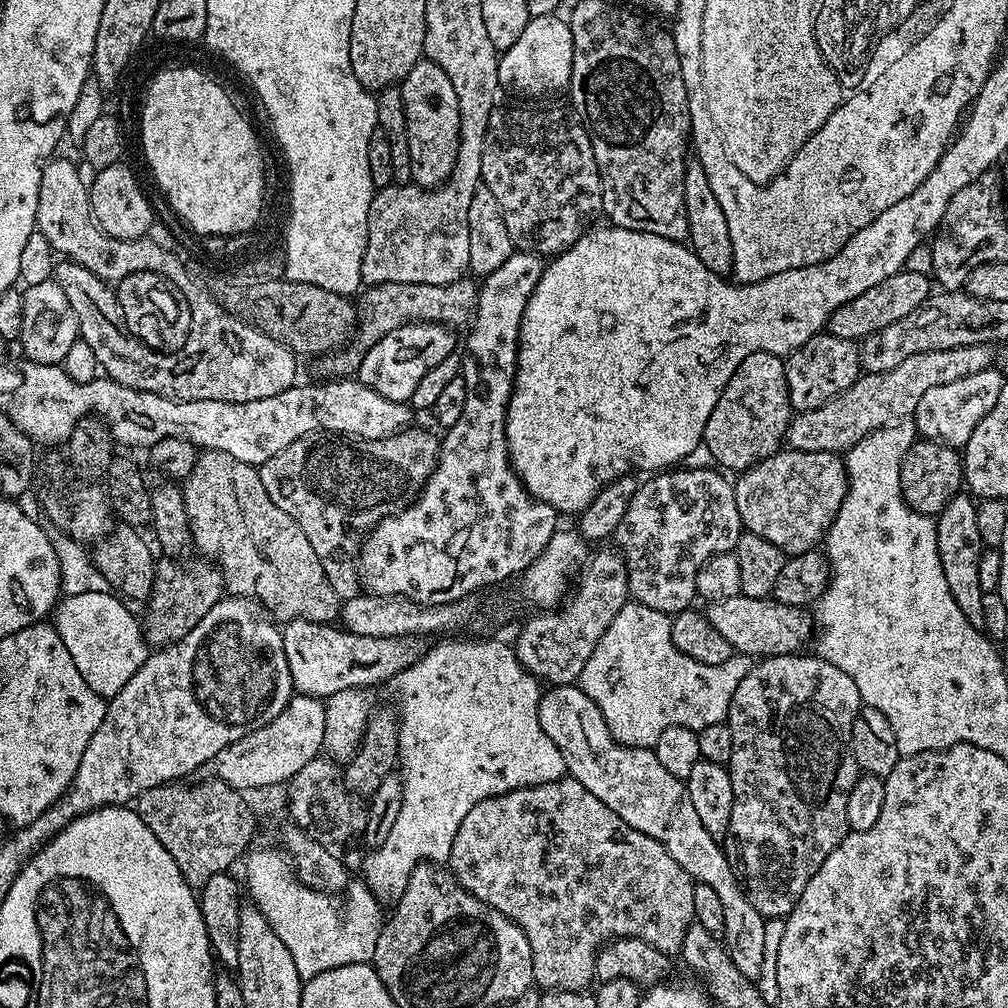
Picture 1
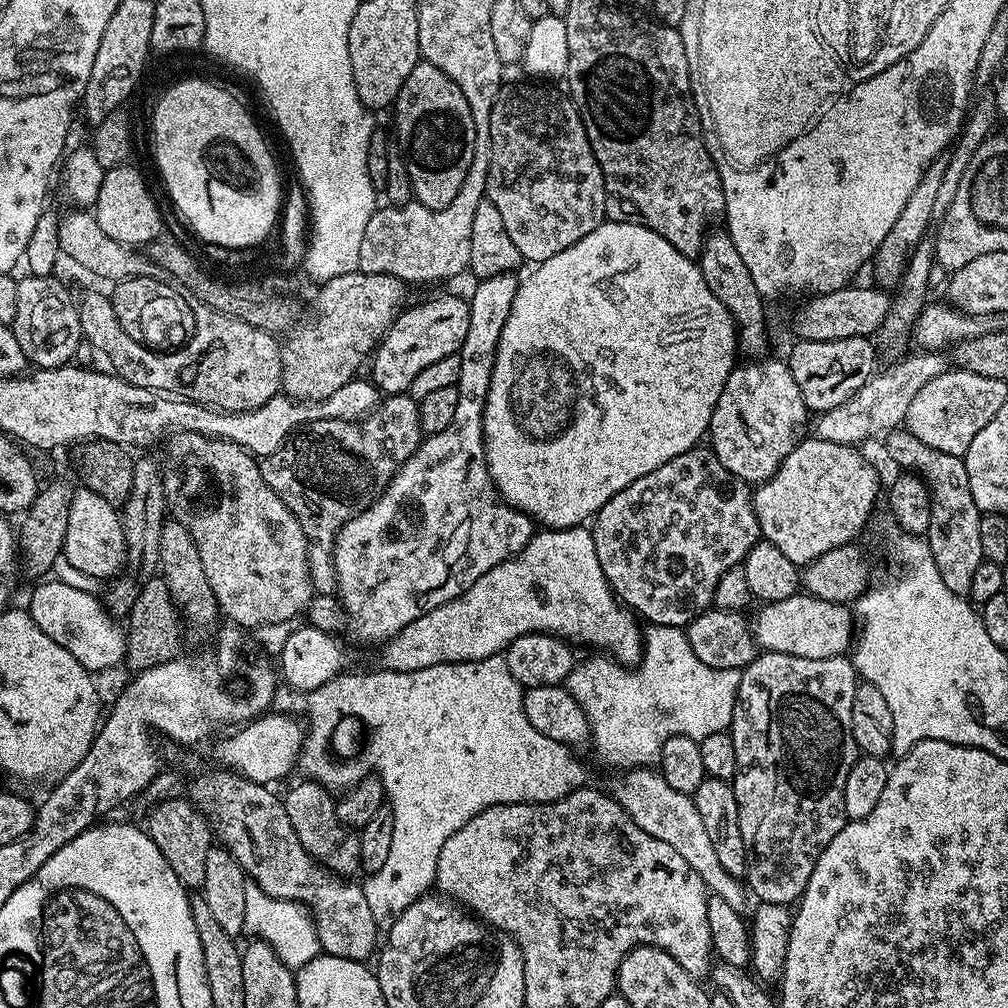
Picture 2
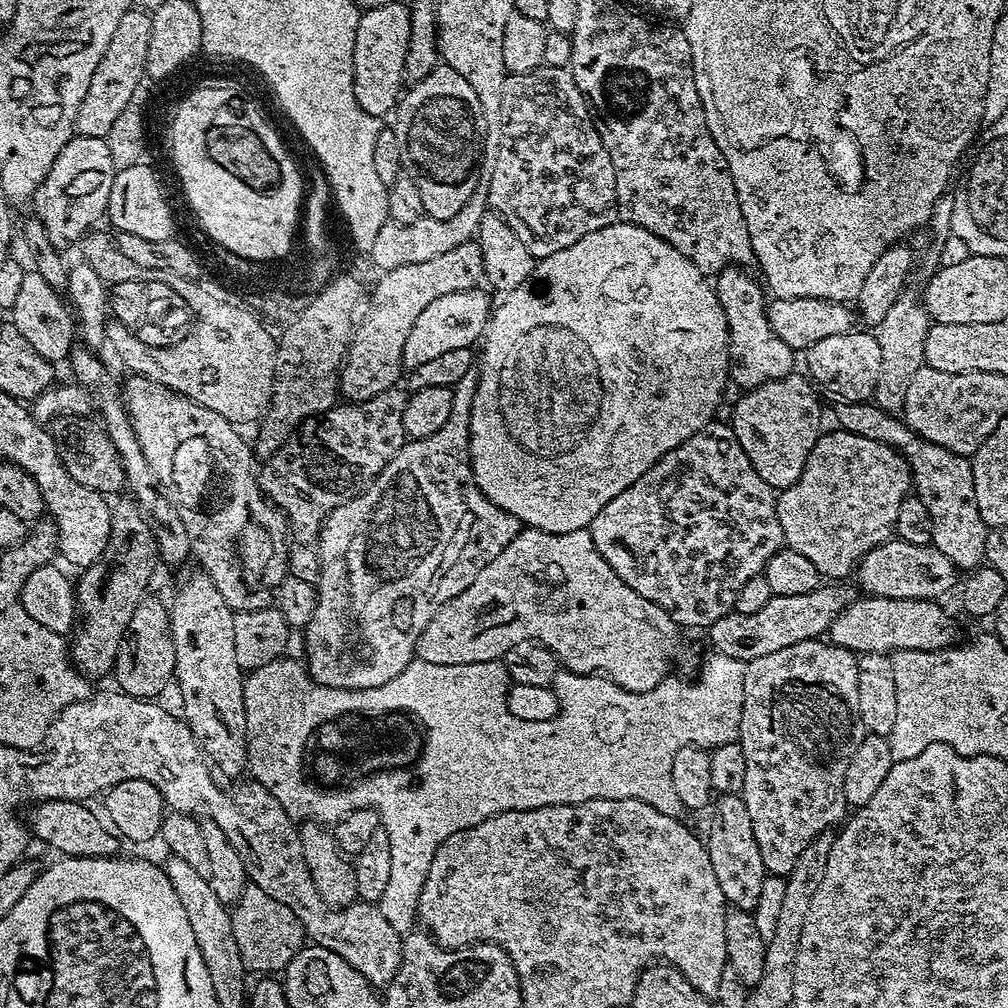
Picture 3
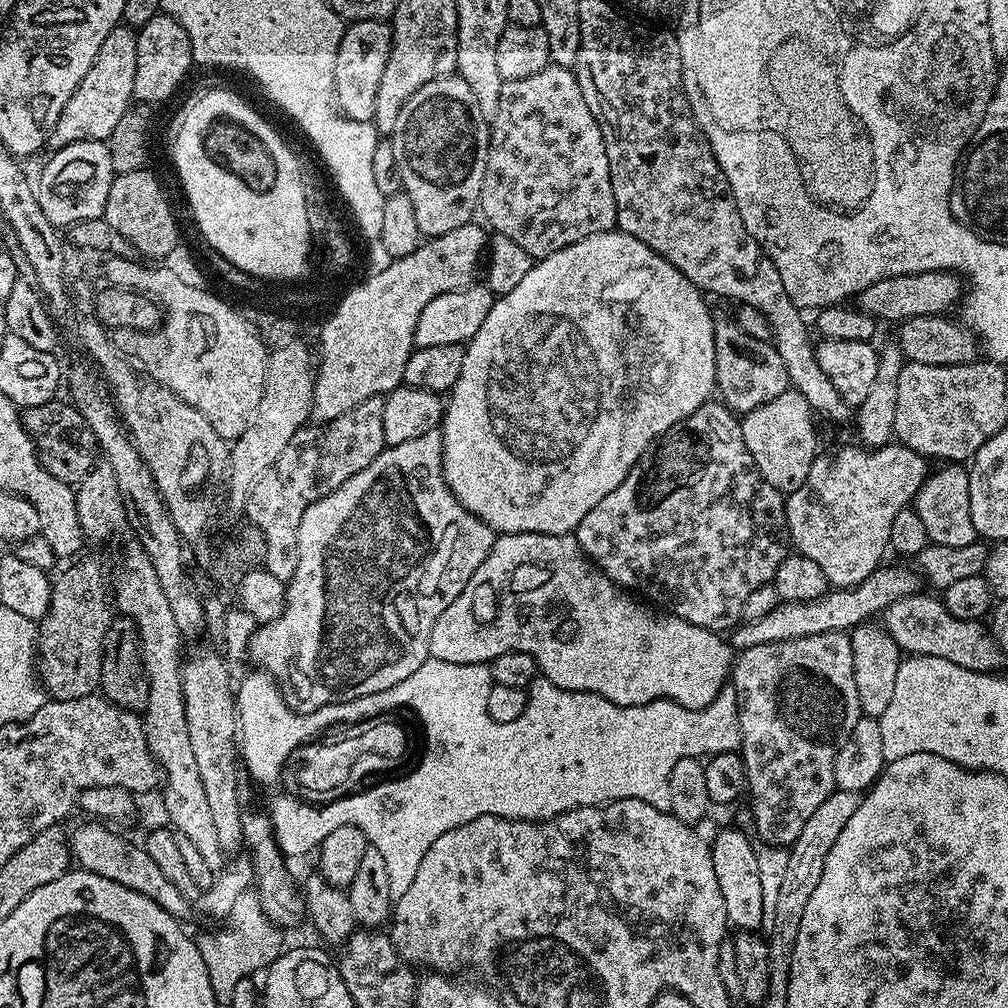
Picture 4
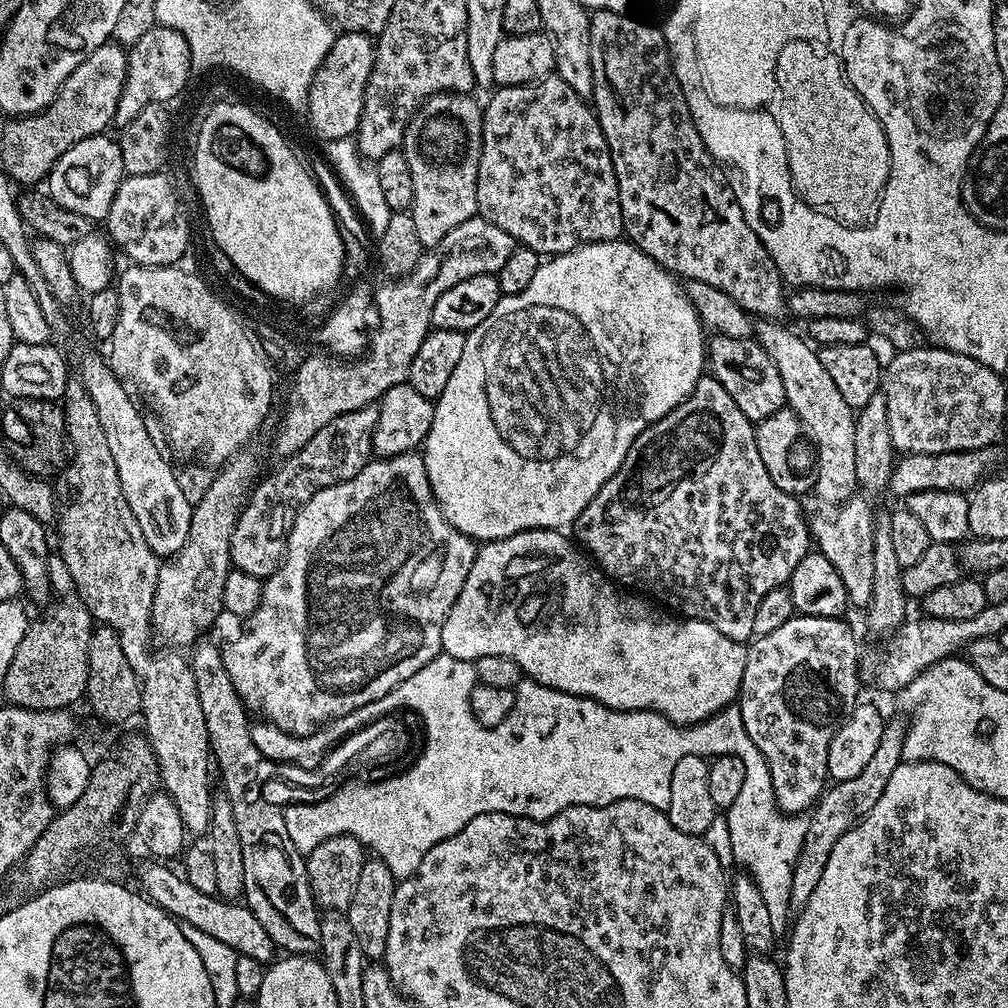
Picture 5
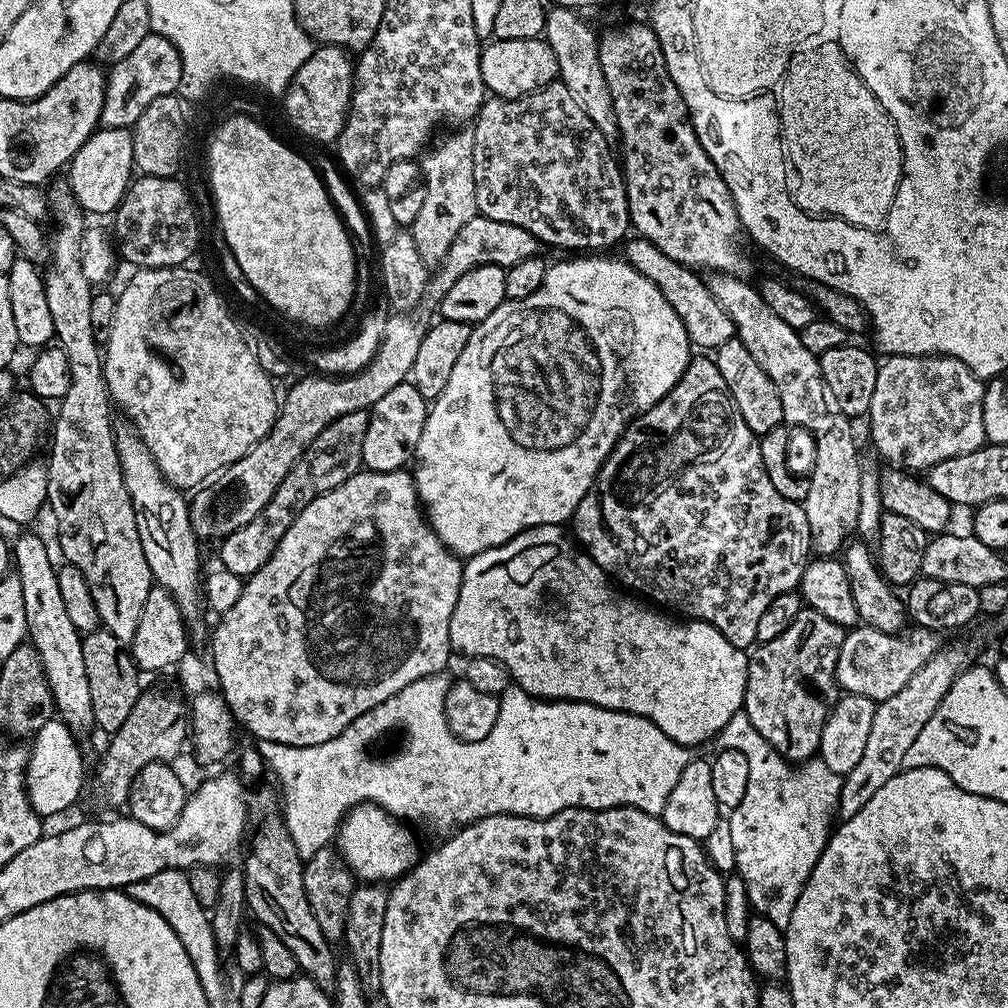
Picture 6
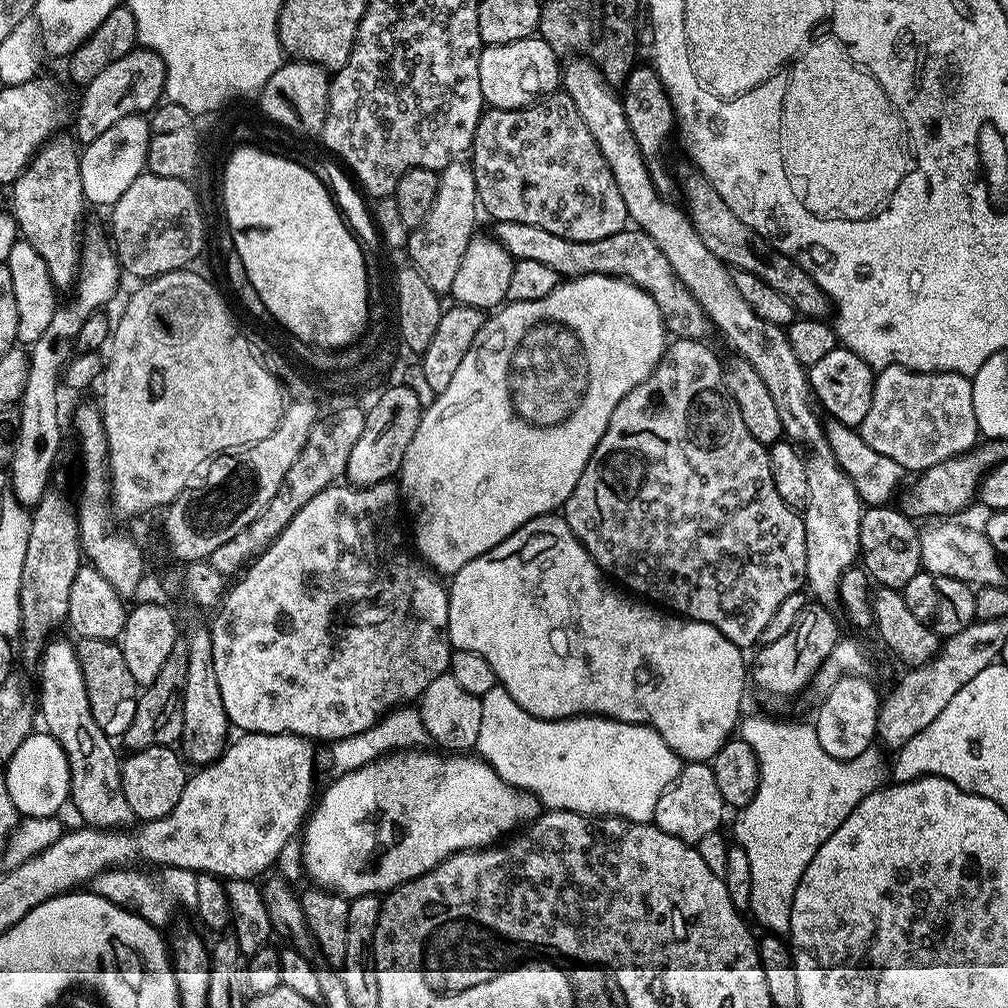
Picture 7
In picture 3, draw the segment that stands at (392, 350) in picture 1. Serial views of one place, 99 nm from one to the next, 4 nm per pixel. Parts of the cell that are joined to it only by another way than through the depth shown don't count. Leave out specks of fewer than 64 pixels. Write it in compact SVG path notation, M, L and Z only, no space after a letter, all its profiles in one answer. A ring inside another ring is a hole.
M479 287L471 288L465 292L445 294L442 298L434 298L418 319L414 326L410 326L410 334L406 337L406 344L402 346L403 367L411 370L417 368L422 362L430 362L447 354L450 350L472 348L483 337L484 327L488 324L490 315L489 293L480 292Z

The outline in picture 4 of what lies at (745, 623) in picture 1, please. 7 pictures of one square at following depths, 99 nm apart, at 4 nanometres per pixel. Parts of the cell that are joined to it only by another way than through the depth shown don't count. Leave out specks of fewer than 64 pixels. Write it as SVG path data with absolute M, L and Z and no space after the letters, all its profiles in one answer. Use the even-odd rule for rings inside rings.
M917 594L894 601L882 613L882 627L898 642L901 653L913 656L937 656L946 658L946 662L954 662L954 666L962 666L975 672L999 673L1006 660L1006 654L992 637L991 627L979 620L954 618L950 610L946 610L943 599Z

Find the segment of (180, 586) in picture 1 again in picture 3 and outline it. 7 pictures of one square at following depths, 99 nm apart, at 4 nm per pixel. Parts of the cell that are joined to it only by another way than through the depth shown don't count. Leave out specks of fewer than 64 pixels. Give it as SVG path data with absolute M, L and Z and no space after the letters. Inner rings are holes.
M152 594L134 606L134 614L126 622L124 636L120 639L116 655L115 687L119 691L139 700L151 700L159 697L164 687L169 687L176 670L172 631L168 628L168 610L165 601L155 600Z

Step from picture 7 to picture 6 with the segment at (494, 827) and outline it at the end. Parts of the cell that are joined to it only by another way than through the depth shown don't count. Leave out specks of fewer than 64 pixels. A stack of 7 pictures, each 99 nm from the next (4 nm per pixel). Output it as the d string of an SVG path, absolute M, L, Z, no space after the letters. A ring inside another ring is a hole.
M358 804L351 808L340 822L338 851L353 877L360 882L392 882L411 872L422 855L422 849L412 844L412 832L407 827L411 828L377 804Z

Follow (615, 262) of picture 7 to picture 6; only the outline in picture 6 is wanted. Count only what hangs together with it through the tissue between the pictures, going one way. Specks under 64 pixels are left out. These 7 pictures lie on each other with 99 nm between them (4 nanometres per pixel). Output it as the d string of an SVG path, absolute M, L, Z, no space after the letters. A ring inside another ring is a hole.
M478 214L470 218L470 222L462 226L462 230L458 230L458 238L454 238L454 246L450 246L450 254L446 254L444 261L429 275L424 290L424 300L439 302L446 294L446 290L450 290L450 286L454 286L454 282L462 278L462 274L478 266L489 264L506 270L525 258L537 255L541 248L540 240L534 238L530 230L522 230L522 226L510 226L510 222L494 222L494 218L486 218ZM633 235L625 239L623 248L622 256L628 261L628 265L638 270L638 274L650 278L650 282L654 282L654 286L662 290L662 298L666 298L666 302L674 306L674 314L682 318L682 326L686 326L686 334L692 341L693 349L715 350L736 339L736 327L734 322L730 322L730 314L726 314L726 310L718 306L718 298L710 294L705 277L699 271L674 262L674 258L666 258L666 254L662 254L662 250L658 250L658 246L654 246L654 242L644 236Z

